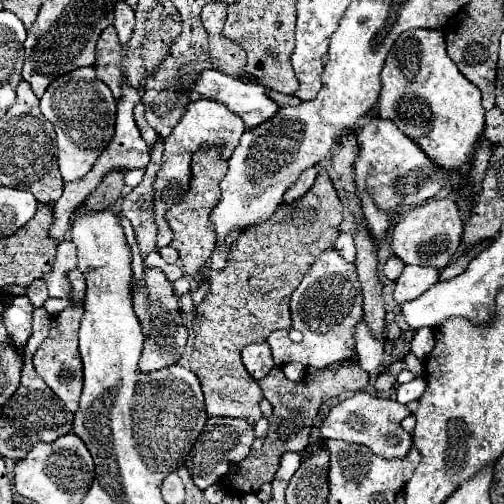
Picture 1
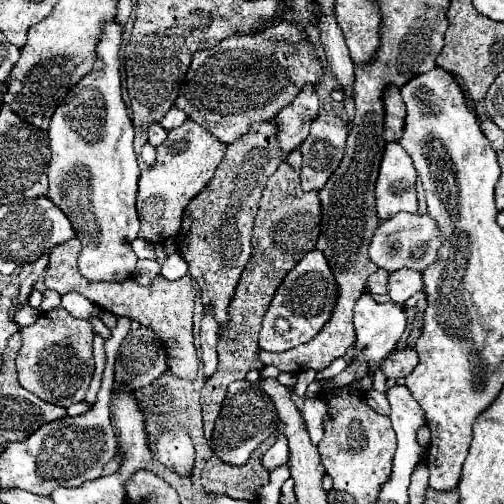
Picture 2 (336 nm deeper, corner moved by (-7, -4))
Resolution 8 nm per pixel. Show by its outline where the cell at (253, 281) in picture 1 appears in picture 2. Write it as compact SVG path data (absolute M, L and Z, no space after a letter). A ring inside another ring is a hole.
M281 162L275 174L267 180L263 188L263 198L259 202L259 212L255 216L253 226L253 252L251 260L247 262L241 280L237 284L235 296L229 304L229 326L221 332L217 354L219 354L219 366L217 372L205 382L201 390L201 408L203 408L203 422L205 422L205 438L211 438L215 420L219 416L221 404L227 394L227 386L235 380L243 380L245 374L251 368L261 370L263 364L259 364L257 358L257 336L261 328L261 318L265 314L265 308L271 304L271 296L275 294L275 288L281 284L283 276L307 254L315 248L315 240L319 236L319 224L321 224L321 204L317 192L303 192L299 184L299 174L287 164Z

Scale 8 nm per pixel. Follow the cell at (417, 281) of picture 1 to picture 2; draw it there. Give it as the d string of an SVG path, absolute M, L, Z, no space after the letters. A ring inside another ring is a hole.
M397 270L389 274L387 280L387 294L395 304L403 304L405 300L409 300L415 292L423 290L423 280L421 280L421 272L415 270Z

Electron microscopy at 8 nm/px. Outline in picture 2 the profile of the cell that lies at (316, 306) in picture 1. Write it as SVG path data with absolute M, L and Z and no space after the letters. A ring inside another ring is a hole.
M319 250L307 252L295 264L295 268L291 268L291 272L283 278L283 282L275 290L275 296L263 316L263 324L259 332L259 348L267 352L283 352L309 342L319 332L319 328L323 328L323 324L327 322L327 316L331 316L331 308L335 306L335 300L337 300L335 278L331 276L331 268L323 252ZM279 316L289 322L287 332L275 330L275 320Z

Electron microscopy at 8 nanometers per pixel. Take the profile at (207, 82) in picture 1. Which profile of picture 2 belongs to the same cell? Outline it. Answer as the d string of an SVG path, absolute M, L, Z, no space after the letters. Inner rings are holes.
M333 114L317 116L309 138L301 144L305 162L301 164L301 188L305 192L321 190L343 158L347 124Z

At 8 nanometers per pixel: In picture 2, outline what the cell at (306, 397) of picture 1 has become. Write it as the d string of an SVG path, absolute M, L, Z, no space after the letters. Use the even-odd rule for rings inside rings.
M275 434L269 436L259 448L251 454L245 466L235 466L227 464L215 454L205 462L203 474L201 474L201 484L205 492L211 494L223 494L229 498L239 498L239 500L249 500L255 502L259 500L259 488L269 484L269 472L261 464L261 456L271 448L275 440Z

